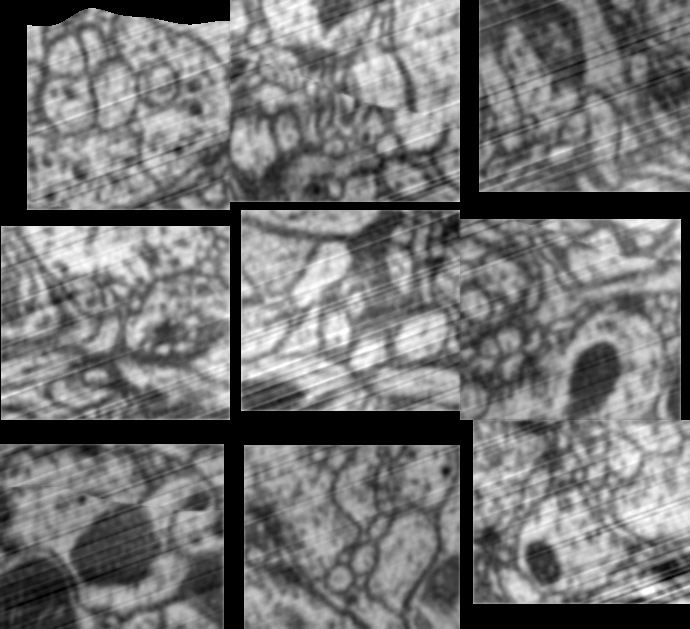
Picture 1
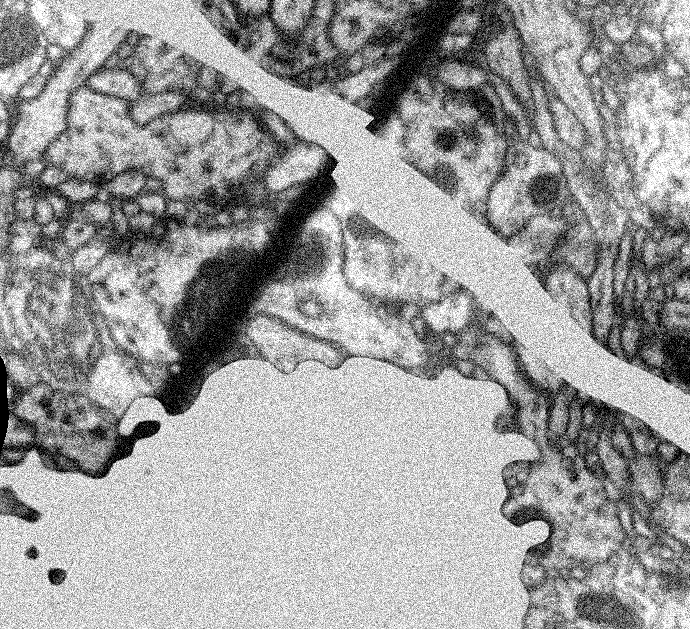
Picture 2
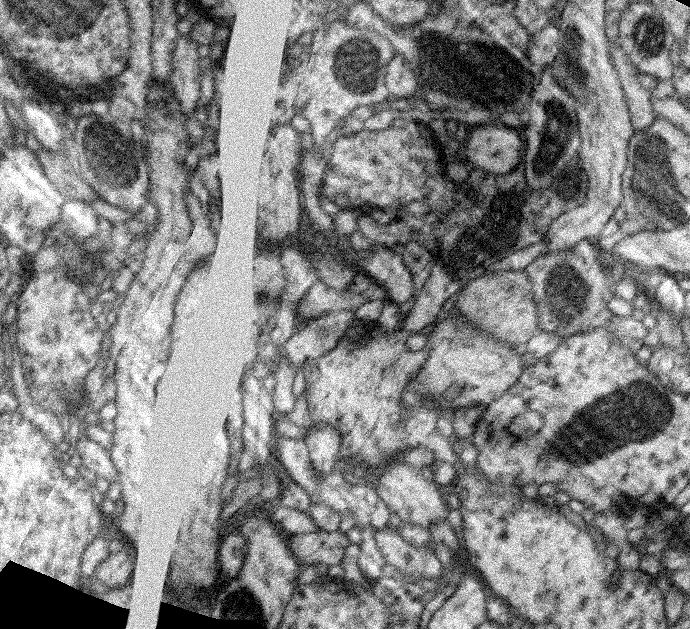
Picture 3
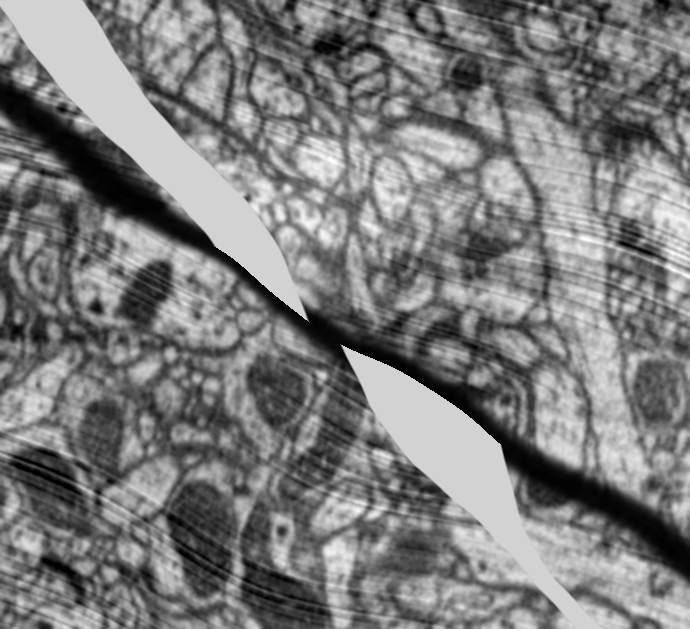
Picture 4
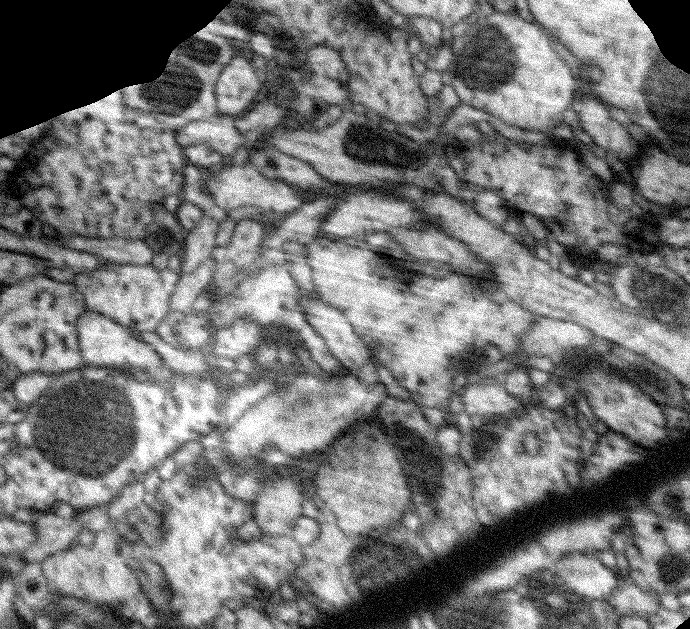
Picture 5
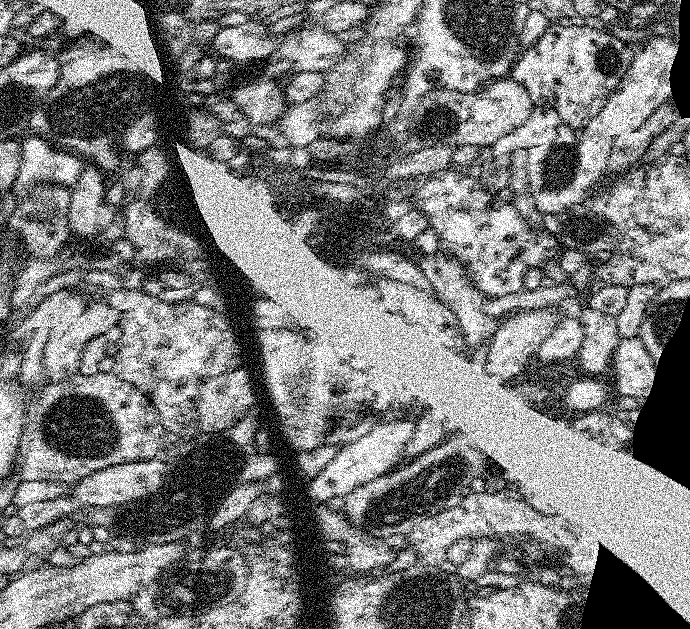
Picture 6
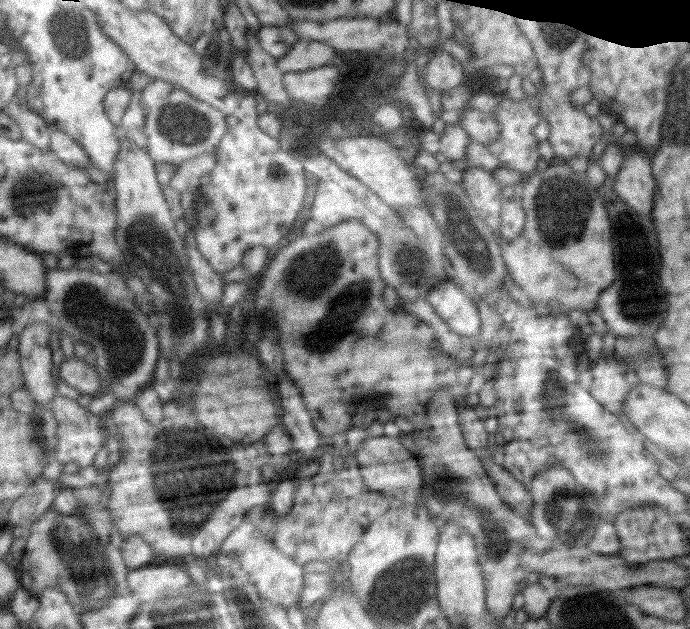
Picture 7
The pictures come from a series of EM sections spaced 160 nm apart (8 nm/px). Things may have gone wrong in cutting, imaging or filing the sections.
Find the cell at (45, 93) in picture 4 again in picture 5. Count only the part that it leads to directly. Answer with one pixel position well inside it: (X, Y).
(5, 407)

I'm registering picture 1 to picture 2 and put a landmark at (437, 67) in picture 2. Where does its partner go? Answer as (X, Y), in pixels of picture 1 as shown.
(537, 182)

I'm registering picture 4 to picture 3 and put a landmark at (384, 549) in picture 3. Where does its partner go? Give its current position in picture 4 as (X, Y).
(300, 100)

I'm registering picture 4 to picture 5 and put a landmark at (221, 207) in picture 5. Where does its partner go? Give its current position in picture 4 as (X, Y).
(392, 70)

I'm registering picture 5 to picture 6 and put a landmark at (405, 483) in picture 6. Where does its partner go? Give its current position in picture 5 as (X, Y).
(412, 174)

